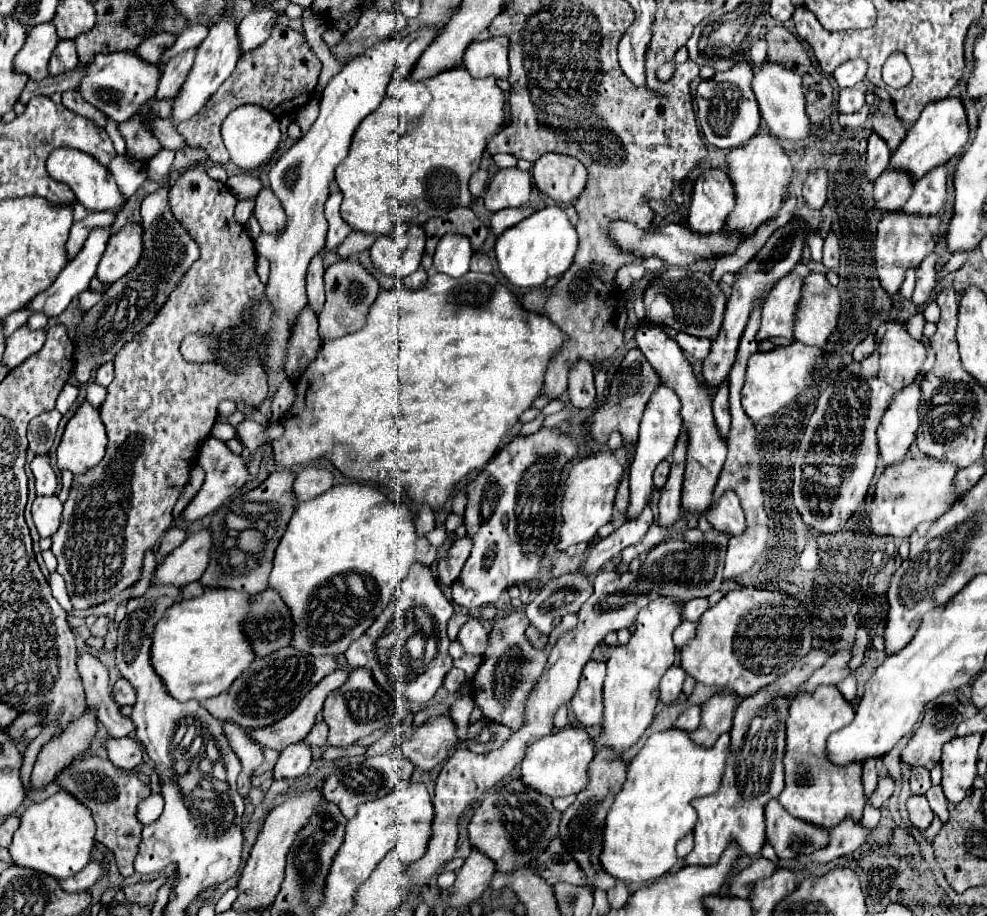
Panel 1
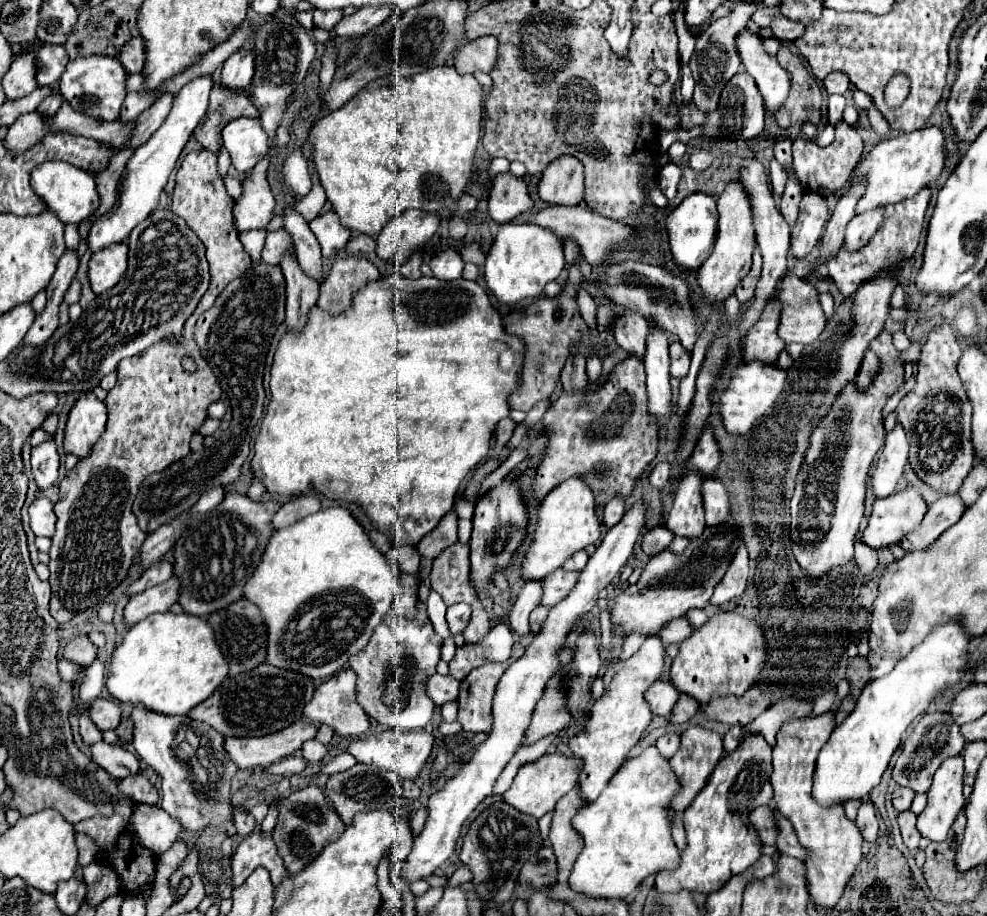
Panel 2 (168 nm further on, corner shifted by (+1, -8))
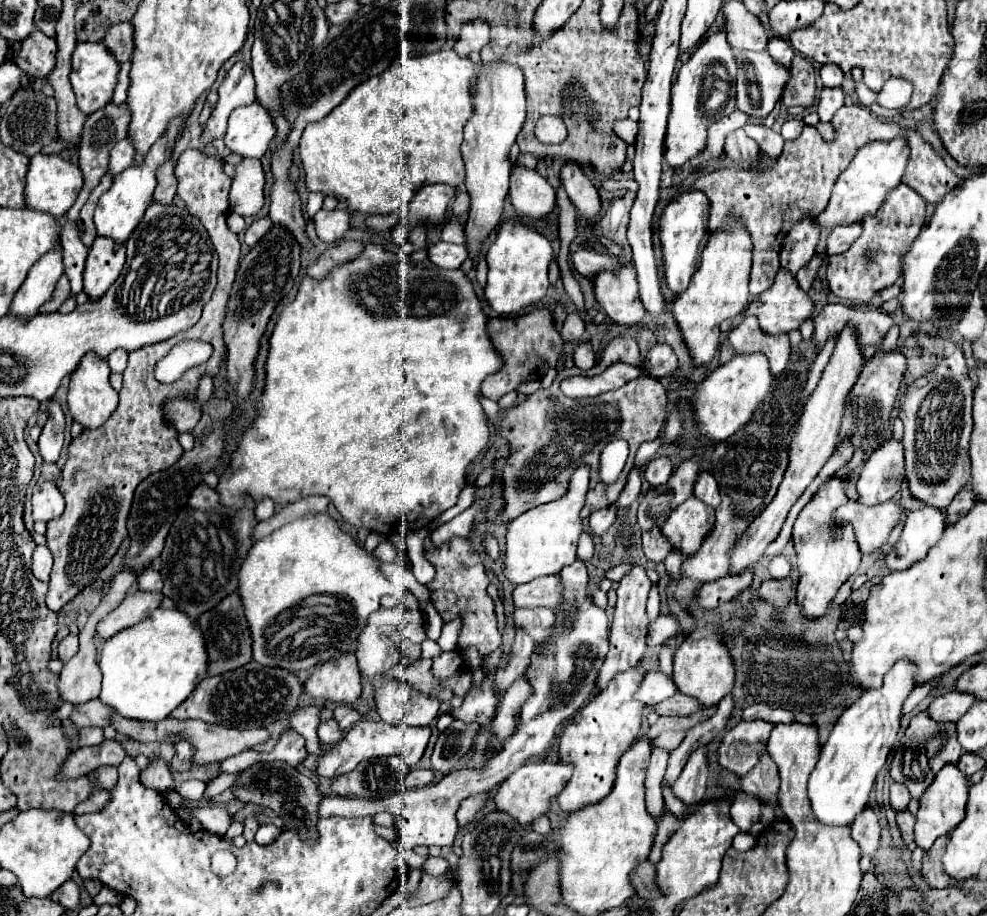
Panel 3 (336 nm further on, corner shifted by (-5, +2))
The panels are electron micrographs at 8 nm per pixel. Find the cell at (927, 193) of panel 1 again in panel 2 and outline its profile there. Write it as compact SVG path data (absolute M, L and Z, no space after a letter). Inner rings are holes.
M929 187L921 189L915 197L905 199L903 203L895 203L889 205L885 211L885 221L879 227L879 231L873 235L873 239L869 239L869 243L857 251L847 251L845 247L841 247L829 261L827 261L827 269L829 269L829 277L835 281L837 289L843 295L851 295L857 291L857 287L865 281L875 277L879 271L883 269L899 269L903 265L903 261L907 261L909 257L913 257L917 245L919 245L919 235L923 229L923 219L925 219L925 211L931 199L931 191Z

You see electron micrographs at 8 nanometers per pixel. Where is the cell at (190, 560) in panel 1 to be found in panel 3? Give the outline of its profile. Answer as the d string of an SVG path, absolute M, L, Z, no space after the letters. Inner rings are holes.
M133 593L127 595L107 617L103 617L97 627L95 635L101 639L109 639L121 629L127 629L143 619L147 619L161 603L163 593Z

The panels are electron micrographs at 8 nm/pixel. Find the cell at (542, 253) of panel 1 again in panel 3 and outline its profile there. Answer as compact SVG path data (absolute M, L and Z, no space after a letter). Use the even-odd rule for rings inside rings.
M505 221L499 227L497 239L489 247L485 261L489 267L487 273L487 287L485 287L485 299L489 307L499 313L499 315L509 315L517 313L537 301L541 301L547 293L549 281L547 281L547 267L551 259L555 257L551 243L547 237L543 237L539 231L515 223L515 221Z

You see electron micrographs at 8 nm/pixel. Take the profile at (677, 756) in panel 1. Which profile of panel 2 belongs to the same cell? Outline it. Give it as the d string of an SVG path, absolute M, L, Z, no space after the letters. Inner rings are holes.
M655 745L627 759L609 781L609 787L573 819L573 827L583 835L585 849L573 865L569 885L589 897L625 899L643 879L661 871L675 871L679 865L679 851L671 837L671 801L681 791L683 785L673 773L669 759L659 755Z

